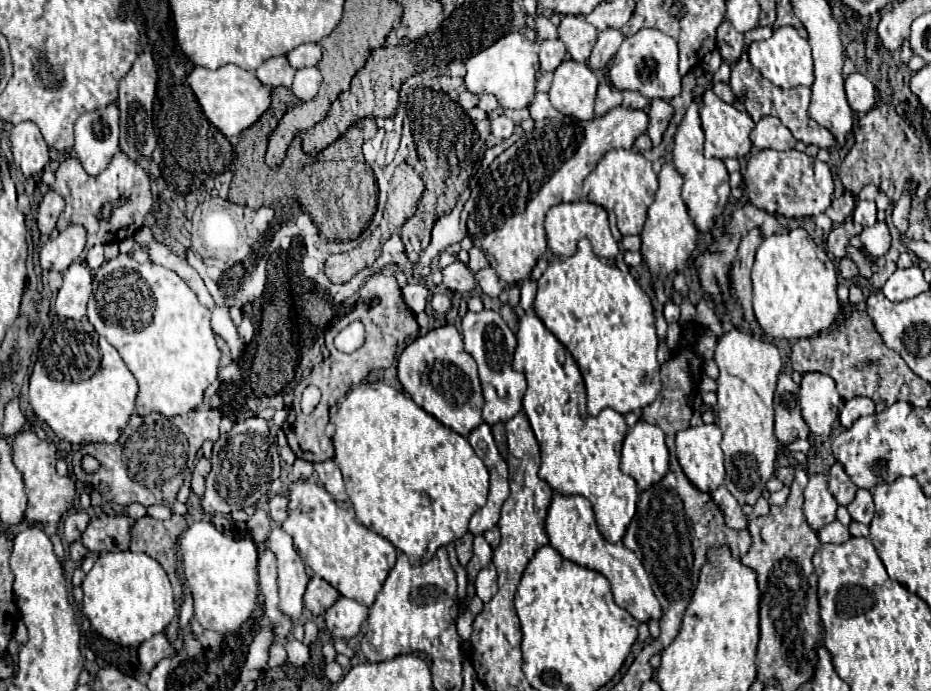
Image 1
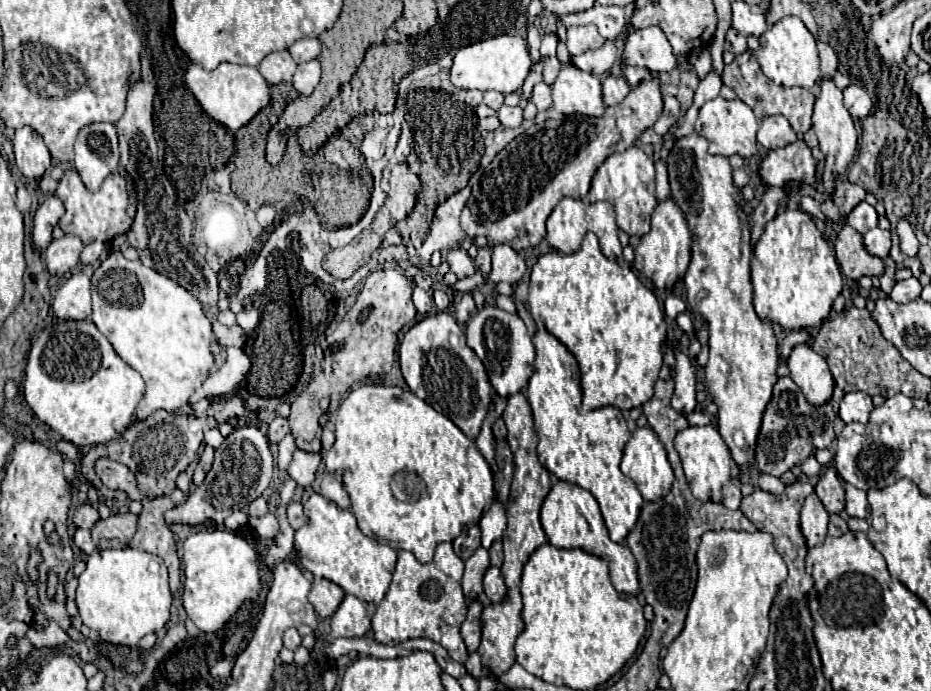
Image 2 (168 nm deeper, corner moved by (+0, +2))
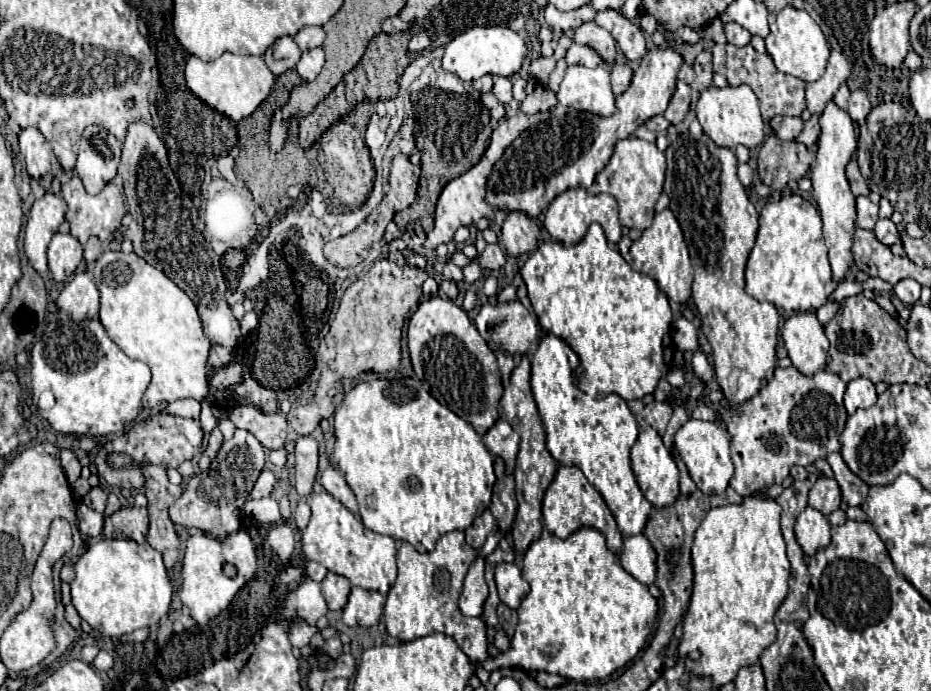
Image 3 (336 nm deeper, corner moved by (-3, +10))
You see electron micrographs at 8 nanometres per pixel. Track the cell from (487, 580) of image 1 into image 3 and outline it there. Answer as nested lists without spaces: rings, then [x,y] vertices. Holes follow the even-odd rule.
[[[515,563],[495,565],[495,583],[497,583],[499,599],[511,609],[517,609],[519,603],[529,593],[529,583],[521,577],[521,571]]]

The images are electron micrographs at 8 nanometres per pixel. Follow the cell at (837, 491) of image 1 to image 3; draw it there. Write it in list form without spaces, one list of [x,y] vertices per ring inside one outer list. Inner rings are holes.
[[[821,475],[813,489],[809,491],[809,507],[821,511],[823,515],[829,515],[831,511],[839,509],[841,505],[841,489],[835,481],[835,477]]]

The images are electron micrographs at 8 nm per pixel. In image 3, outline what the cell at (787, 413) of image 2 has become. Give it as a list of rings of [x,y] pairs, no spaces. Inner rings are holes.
[[[777,367],[773,379],[751,401],[737,407],[737,413],[721,409],[721,417],[731,435],[731,459],[735,468],[731,487],[741,497],[749,497],[763,487],[781,483],[793,465],[805,467],[831,451],[839,451],[839,435],[847,421],[843,407],[845,387],[829,371],[807,377],[795,367]]]

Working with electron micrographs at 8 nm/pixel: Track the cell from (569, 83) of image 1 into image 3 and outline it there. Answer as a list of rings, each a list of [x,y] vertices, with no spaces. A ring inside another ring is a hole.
[[[569,65],[557,91],[557,101],[577,111],[589,111],[601,117],[615,113],[615,97],[611,93],[609,73],[601,65],[595,69]]]

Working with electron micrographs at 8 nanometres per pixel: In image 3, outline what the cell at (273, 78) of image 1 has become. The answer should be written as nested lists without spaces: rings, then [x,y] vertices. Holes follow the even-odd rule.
[[[281,37],[265,51],[263,59],[273,75],[281,75],[289,69],[295,69],[299,55],[301,55],[301,51],[299,51],[297,43],[291,37]]]

